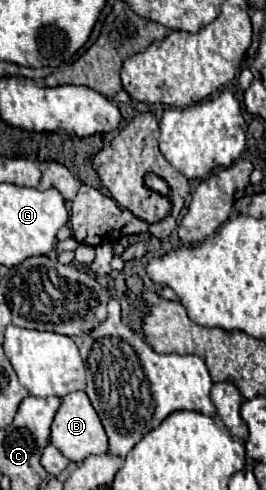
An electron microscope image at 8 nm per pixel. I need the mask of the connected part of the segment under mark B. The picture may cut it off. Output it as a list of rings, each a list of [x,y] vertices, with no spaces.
[[[72,392],[62,398],[62,404],[54,416],[50,430],[52,430],[50,444],[54,444],[72,462],[82,462],[90,454],[106,454],[106,450],[108,450],[108,436],[102,428],[102,422],[98,420],[98,414],[94,412],[86,392]]]

